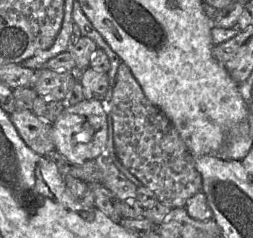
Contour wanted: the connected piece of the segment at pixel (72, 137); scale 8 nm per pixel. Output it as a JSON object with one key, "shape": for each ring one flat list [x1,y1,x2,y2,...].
{"shape":[[84,100,77,105,66,105,52,123,55,150,74,163,94,160,106,153,108,124,106,104,98,100]]}

